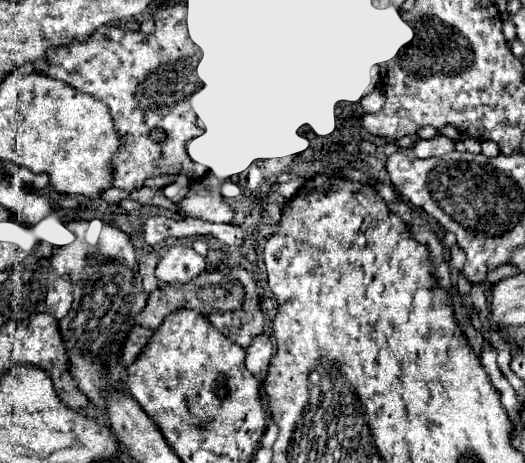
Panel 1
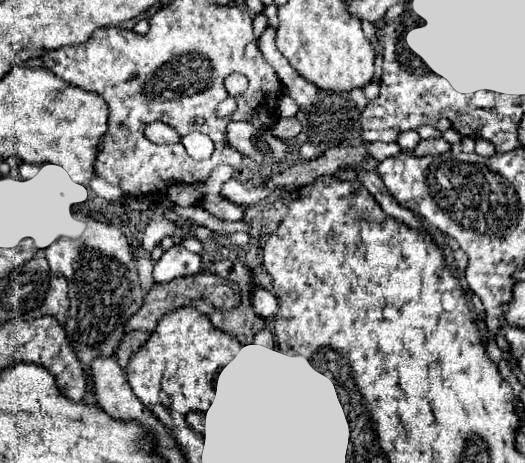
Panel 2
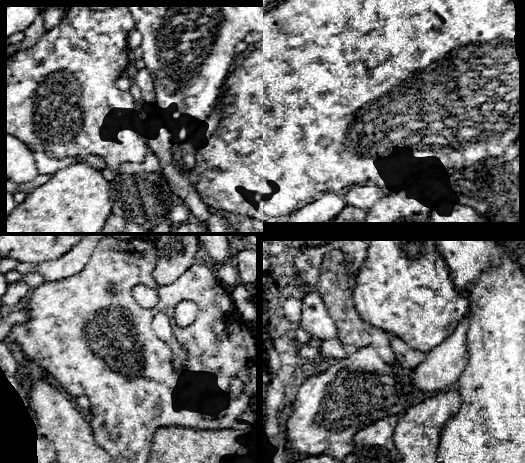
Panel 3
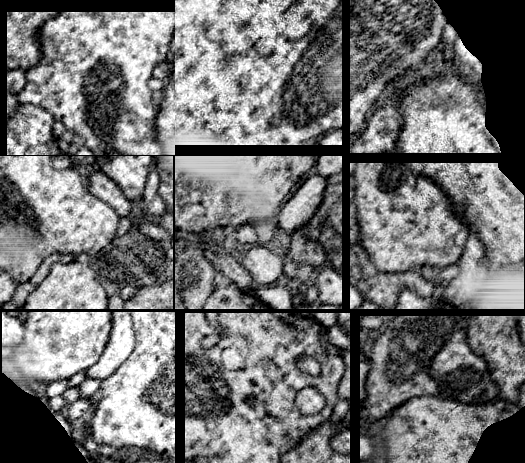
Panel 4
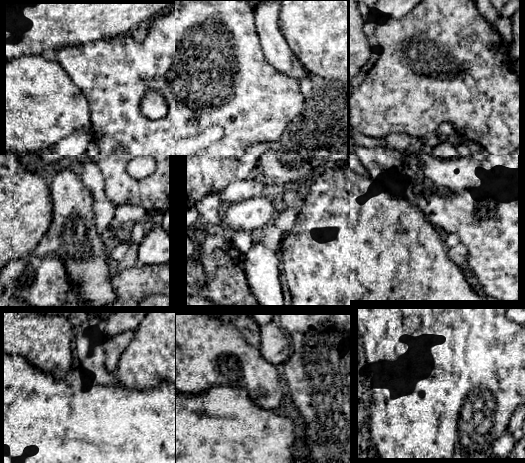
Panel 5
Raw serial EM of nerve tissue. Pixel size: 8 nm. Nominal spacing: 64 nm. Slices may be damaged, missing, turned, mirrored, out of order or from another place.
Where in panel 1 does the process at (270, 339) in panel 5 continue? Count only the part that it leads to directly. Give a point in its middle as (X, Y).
(260, 354)

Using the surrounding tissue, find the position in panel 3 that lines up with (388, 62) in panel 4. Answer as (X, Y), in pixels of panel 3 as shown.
(449, 137)

